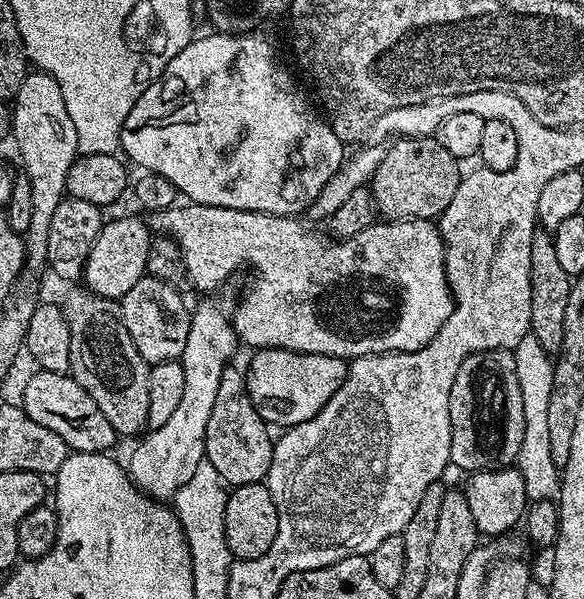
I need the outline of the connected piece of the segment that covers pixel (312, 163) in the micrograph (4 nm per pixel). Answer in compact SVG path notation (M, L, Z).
M215 31L213 35L202 37L199 35L197 38L191 39L190 44L184 46L184 50L180 50L180 54L176 54L176 58L172 58L172 62L168 62L168 66L163 70L161 76L153 80L148 86L148 90L144 90L144 94L140 94L140 98L132 106L128 118L124 118L120 137L121 151L131 165L133 165L132 163L139 164L139 169L163 175L172 182L172 186L187 201L204 206L244 210L245 212L266 212L269 216L297 217L310 208L320 192L324 190L325 184L337 174L338 169L343 165L344 141L336 138L336 134L330 129L329 119L317 107L314 109L310 105L310 100L302 93L301 86L290 77L289 70L278 68L278 60L274 57L274 48L264 37L254 36L258 34L235 34L219 31Z

